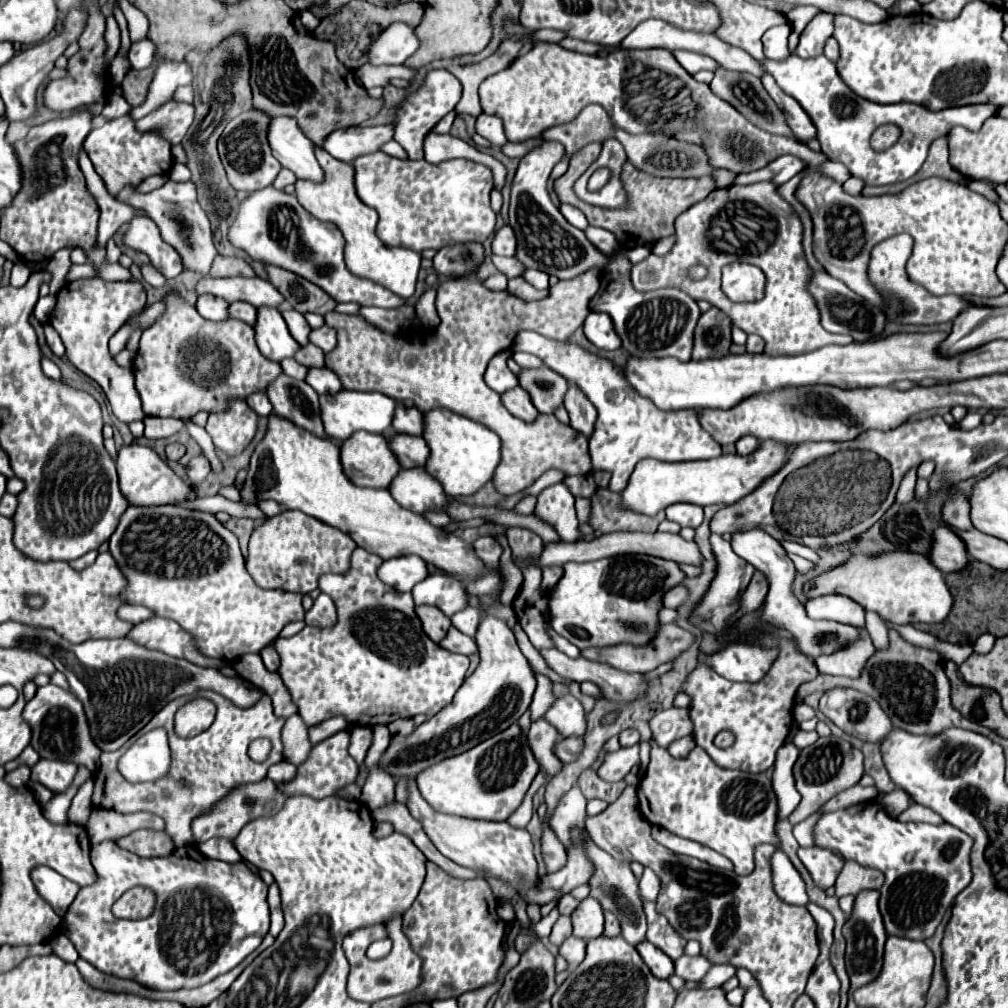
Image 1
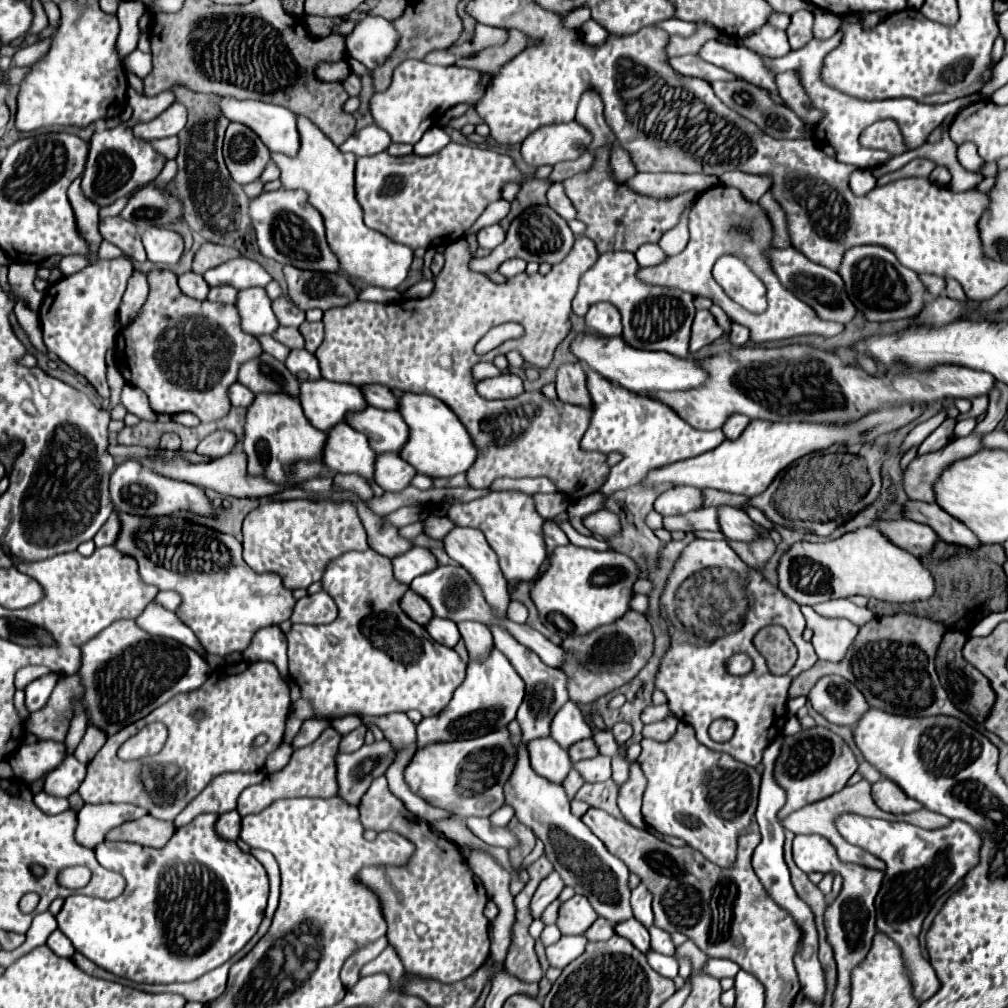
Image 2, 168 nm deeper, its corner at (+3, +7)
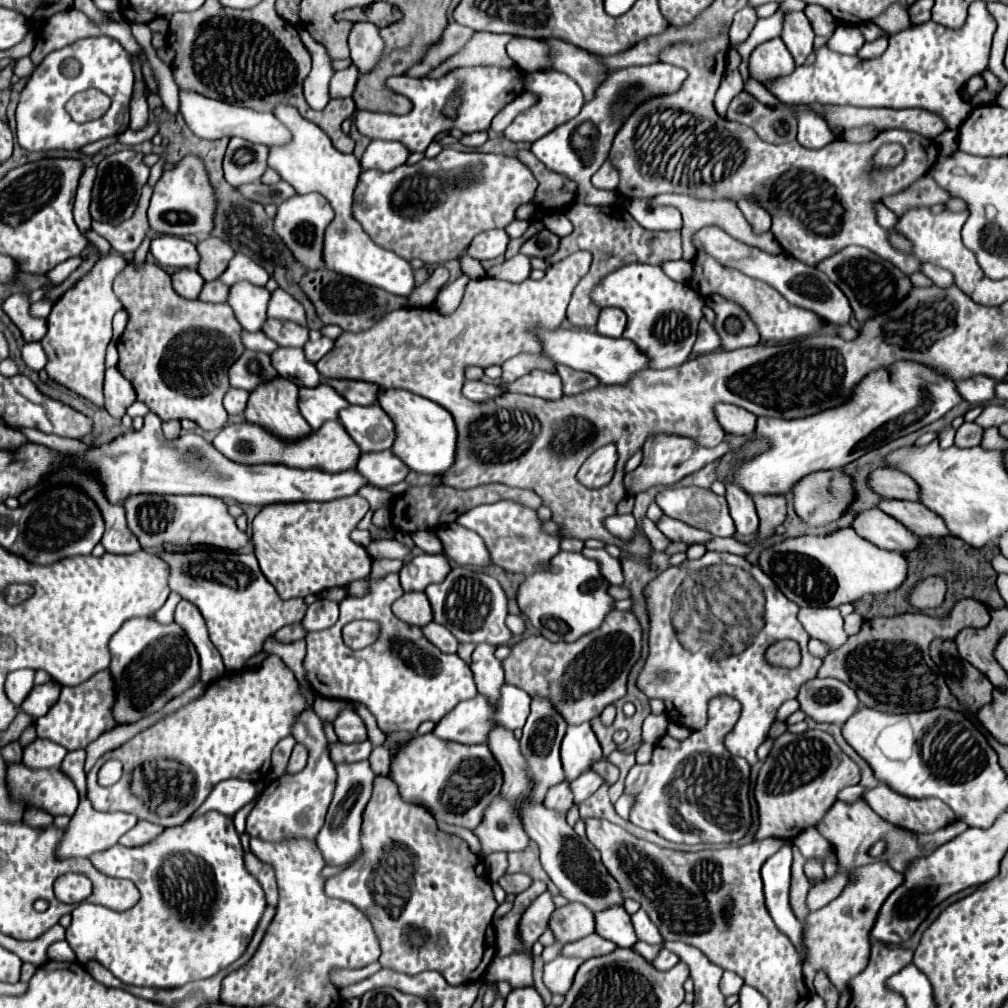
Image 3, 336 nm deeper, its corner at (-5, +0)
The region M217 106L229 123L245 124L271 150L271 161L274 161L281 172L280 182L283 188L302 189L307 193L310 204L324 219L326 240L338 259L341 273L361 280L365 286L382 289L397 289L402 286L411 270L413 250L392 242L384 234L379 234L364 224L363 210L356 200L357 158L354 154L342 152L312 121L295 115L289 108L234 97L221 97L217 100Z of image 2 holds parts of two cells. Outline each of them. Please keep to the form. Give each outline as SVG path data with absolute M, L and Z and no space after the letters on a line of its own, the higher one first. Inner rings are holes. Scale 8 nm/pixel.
M221 97L217 100L217 106L223 118L227 118L229 123L245 124L252 132L255 132L271 152L280 152L287 156L294 156L298 152L300 137L297 130L297 115L289 108L260 102L260 100L242 100L234 97Z
M297 115L297 130L300 148L294 156L280 152L270 153L271 161L274 161L281 172L282 187L288 190L302 189L307 193L310 204L324 219L326 240L338 259L341 273L361 280L365 286L400 288L411 270L413 250L392 242L384 234L379 234L364 224L363 210L356 200L356 156L342 152L339 146L331 142L320 128L304 116Z

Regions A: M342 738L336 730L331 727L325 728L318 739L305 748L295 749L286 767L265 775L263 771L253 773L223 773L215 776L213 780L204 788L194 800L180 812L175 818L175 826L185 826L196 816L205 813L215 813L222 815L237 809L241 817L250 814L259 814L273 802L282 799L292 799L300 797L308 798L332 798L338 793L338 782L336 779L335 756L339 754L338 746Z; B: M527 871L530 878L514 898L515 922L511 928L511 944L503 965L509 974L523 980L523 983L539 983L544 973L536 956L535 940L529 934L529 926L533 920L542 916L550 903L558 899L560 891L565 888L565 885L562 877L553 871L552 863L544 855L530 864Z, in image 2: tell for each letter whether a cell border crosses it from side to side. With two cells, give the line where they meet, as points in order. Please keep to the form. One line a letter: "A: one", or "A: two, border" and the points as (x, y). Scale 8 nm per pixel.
A: two, border (265, 775), (260, 782), (247, 786), (239, 794), (236, 801), (237, 808)
B: two, border (553, 871), (548, 873), (539, 882), (531, 896), (529, 908), (533, 919)

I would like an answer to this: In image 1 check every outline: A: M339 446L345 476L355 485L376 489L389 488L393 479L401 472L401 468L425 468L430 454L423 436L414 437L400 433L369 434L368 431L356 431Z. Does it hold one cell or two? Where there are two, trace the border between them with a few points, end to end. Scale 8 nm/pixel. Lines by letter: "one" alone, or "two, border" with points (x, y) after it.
A: two, border (391, 433), (389, 446), (402, 467)

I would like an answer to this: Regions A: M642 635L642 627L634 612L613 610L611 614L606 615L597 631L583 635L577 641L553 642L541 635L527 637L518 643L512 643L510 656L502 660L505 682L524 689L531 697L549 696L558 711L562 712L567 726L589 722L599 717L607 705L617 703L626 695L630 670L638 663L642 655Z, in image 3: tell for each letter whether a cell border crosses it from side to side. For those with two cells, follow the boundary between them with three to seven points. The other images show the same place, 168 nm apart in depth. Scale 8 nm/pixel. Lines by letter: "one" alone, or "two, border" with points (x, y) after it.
A: one

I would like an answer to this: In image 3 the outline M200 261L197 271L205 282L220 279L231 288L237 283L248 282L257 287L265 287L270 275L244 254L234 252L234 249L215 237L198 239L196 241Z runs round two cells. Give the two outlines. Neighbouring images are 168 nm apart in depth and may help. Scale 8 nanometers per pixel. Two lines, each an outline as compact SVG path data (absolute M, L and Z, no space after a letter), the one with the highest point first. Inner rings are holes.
M215 237L198 239L196 241L200 261L197 265L197 271L204 278L205 282L219 279L220 275L226 271L230 260L234 258L234 249Z
M234 254L234 258L230 260L230 264L226 271L220 275L220 281L231 288L237 286L237 283L248 282L257 287L265 287L268 283L270 275L255 263L251 258L247 258L244 254Z

